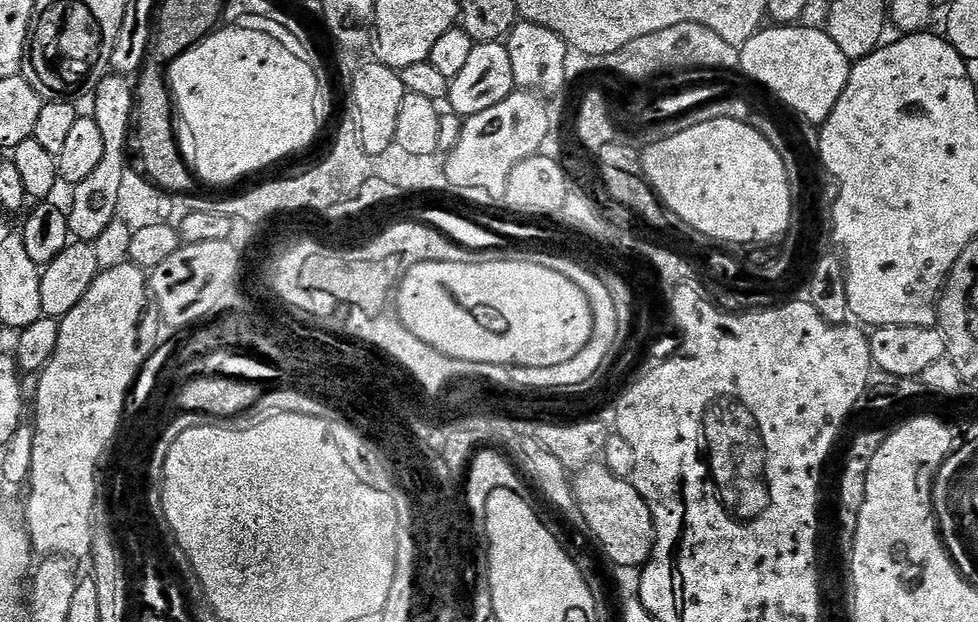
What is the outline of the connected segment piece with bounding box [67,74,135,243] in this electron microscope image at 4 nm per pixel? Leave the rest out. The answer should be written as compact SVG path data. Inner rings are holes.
M109 74L105 76L92 96L94 110L93 120L100 128L103 142L103 154L97 169L75 185L72 206L68 208L69 235L77 241L89 242L102 234L106 227L117 219L119 213L122 184L126 181L126 158L128 159L128 143L131 135L131 123L135 89L133 83L125 75Z

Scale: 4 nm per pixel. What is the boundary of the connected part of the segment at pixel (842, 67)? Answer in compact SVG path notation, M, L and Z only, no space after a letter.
M761 27L740 48L739 71L756 84L769 88L788 108L805 116L815 126L823 125L834 110L852 73L852 64L841 47L823 27Z

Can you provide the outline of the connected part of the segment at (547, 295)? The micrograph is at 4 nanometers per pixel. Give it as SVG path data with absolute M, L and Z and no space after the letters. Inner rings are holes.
M422 261L405 271L399 285L394 293L394 307L396 315L406 326L408 334L416 335L424 344L429 344L433 353L449 360L465 360L473 366L478 364L502 364L514 366L557 366L567 362L574 357L587 342L590 341L594 322L592 321L591 304L586 294L570 278L566 278L558 270L550 270L544 266L535 265L532 262L485 262L469 263L454 261Z

